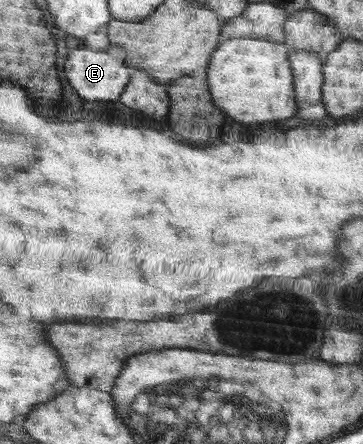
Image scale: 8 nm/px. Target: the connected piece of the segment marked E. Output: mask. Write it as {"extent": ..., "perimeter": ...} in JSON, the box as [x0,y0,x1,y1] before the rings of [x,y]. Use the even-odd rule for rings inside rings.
{"extent":[64,42,130,101],"perimeter":[[[94,42],[83,43],[80,47],[70,53],[70,57],[64,65],[64,73],[66,73],[72,89],[82,99],[88,99],[88,101],[114,101],[114,99],[118,99],[130,81],[130,69],[124,65],[126,61],[112,57],[110,53],[104,53],[104,51],[92,51],[98,47],[98,45],[94,45]]]}

